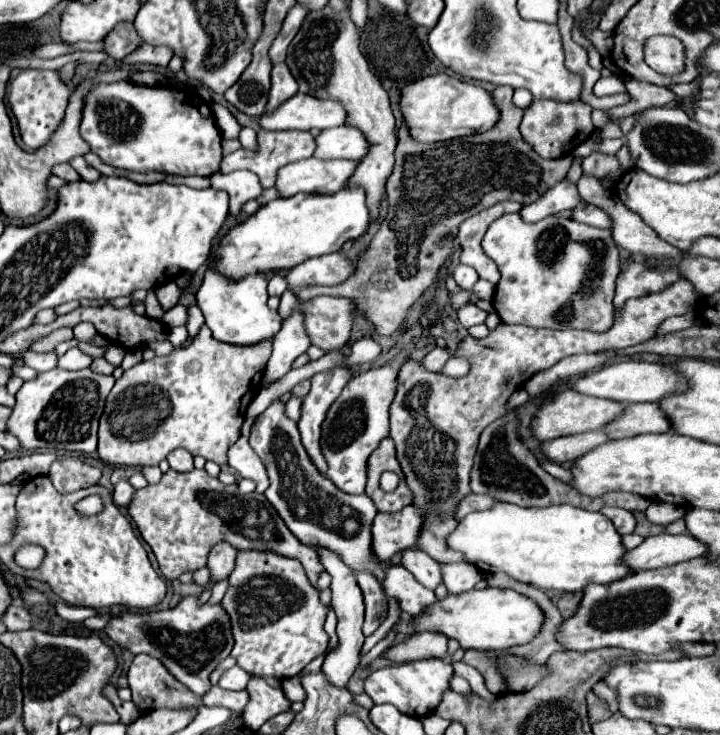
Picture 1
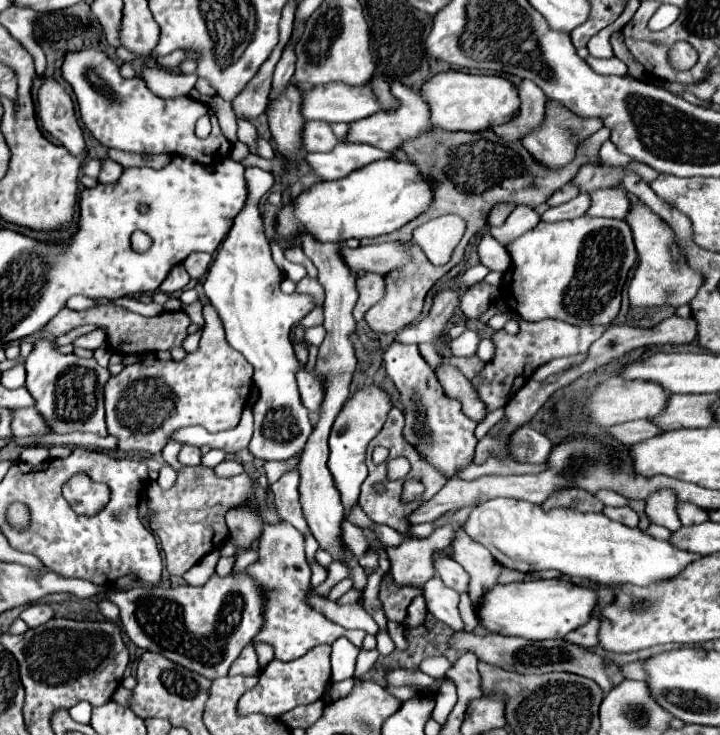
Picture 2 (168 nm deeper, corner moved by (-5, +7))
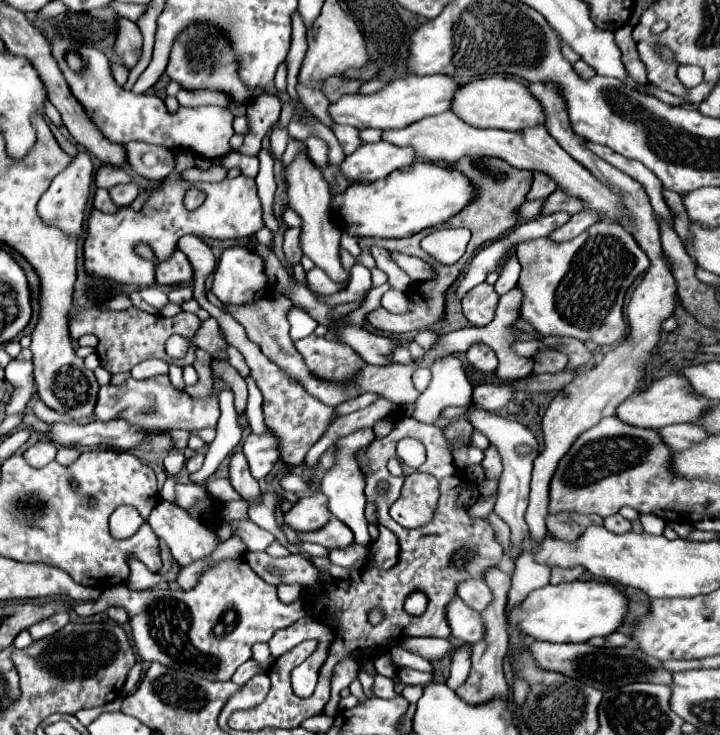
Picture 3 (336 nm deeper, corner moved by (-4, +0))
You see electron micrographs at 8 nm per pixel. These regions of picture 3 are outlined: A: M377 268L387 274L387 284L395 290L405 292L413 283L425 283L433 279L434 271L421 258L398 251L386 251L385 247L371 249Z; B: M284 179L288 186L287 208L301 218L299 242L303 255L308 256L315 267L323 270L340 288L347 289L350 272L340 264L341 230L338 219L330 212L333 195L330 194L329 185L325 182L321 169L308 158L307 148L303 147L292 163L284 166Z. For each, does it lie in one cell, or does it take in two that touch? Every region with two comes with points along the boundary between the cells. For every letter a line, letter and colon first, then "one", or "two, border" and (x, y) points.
A: two, border (388, 251), (387, 256), (414, 281)
B: one

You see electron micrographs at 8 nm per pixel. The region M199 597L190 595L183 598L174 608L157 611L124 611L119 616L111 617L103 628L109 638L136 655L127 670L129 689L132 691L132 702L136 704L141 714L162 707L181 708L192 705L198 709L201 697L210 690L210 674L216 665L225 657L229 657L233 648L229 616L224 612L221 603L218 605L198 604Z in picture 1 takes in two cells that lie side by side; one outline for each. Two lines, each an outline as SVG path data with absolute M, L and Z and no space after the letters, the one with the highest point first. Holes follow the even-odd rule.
M190 595L183 598L174 608L157 611L124 611L119 616L111 617L103 628L109 638L126 648L132 654L155 656L164 664L172 677L184 684L197 696L204 696L213 684L210 674L216 665L229 657L233 648L229 616L221 603L218 605L198 604L199 597Z
M137 654L127 670L129 689L132 691L132 702L136 704L141 714L162 707L181 708L192 705L198 709L201 706L201 696L189 691L184 684L172 677L167 668L155 656Z

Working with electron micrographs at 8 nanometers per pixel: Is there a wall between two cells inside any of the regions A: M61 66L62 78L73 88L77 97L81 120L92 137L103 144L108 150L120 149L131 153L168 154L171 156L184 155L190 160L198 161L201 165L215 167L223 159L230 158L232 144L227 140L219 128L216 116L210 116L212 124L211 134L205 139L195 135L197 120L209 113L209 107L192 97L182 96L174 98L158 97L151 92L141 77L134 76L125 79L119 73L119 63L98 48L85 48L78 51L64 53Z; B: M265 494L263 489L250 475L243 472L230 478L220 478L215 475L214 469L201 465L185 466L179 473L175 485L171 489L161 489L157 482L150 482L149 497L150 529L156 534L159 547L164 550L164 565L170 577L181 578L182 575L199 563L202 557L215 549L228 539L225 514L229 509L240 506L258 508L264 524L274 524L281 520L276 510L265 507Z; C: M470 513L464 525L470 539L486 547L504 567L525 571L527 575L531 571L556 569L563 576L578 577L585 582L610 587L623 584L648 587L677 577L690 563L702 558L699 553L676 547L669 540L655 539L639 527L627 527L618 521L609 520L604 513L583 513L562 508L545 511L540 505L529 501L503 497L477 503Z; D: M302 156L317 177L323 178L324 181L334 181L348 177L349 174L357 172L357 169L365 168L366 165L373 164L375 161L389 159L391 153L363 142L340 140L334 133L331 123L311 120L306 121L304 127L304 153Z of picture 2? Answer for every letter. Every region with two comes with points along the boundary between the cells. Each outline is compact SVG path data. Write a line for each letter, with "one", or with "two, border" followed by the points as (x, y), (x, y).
A: one
B: one
C: one
D: two, border (340, 140), (328, 151), (306, 151), (304, 153)

